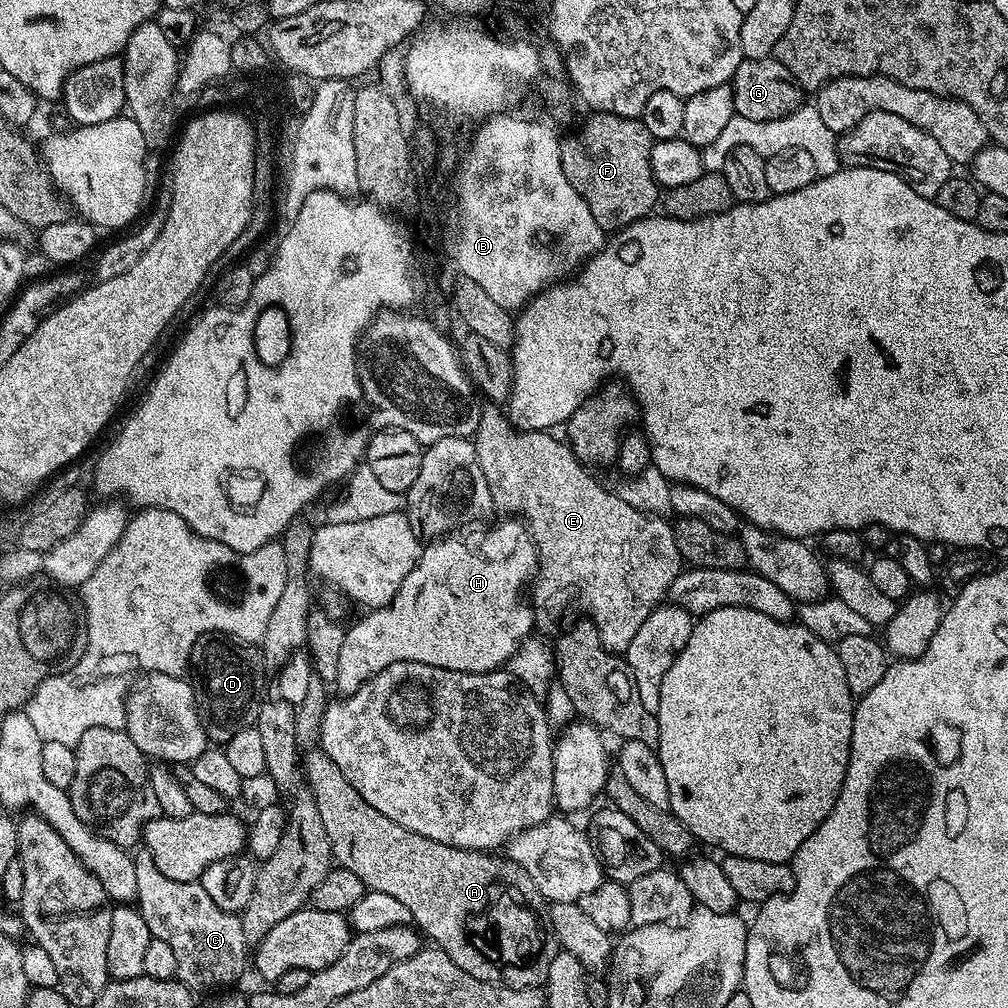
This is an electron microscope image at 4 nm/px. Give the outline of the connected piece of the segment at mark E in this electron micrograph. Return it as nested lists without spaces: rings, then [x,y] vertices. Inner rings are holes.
[[[488,406],[480,413],[474,437],[476,461],[478,466],[482,466],[486,486],[490,486],[493,505],[497,509],[517,512],[528,523],[529,533],[540,532],[534,536],[540,577],[532,588],[531,607],[536,610],[544,608],[545,618],[552,620],[575,602],[579,592],[584,596],[589,614],[600,623],[599,643],[609,653],[623,653],[630,646],[630,638],[638,634],[638,626],[642,626],[650,609],[667,597],[668,588],[682,571],[682,561],[669,523],[638,511],[616,496],[615,491],[607,492],[583,468],[585,465],[569,445],[563,439],[555,440],[551,431],[517,428],[508,419],[506,434],[496,436],[496,415],[499,412],[499,407]]]

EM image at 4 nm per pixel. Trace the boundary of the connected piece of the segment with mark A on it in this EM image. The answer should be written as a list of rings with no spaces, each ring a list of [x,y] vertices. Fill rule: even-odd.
[[[327,751],[312,752],[308,757],[306,755],[302,760],[302,772],[308,778],[307,787],[316,798],[316,805],[322,814],[322,824],[326,826],[326,834],[330,834],[330,842],[332,843],[332,854],[335,863],[339,867],[353,871],[362,878],[368,890],[381,892],[382,894],[390,894],[390,898],[394,898],[397,902],[402,902],[402,906],[406,906],[406,910],[410,910],[412,915],[412,924],[420,929],[426,936],[427,934],[444,947],[444,952],[457,965],[459,971],[470,974],[474,978],[483,980],[486,984],[495,984],[506,988],[530,988],[533,990],[547,985],[548,971],[550,970],[550,962],[556,957],[558,951],[558,943],[554,932],[552,931],[549,921],[542,918],[536,913],[536,908],[532,905],[531,896],[534,896],[533,889],[520,885],[521,873],[515,869],[506,870],[504,864],[500,860],[495,860],[495,855],[488,852],[471,852],[468,848],[455,848],[454,846],[446,846],[442,842],[434,842],[430,838],[426,838],[422,834],[414,834],[410,830],[406,830],[406,826],[398,826],[398,822],[394,822],[390,818],[386,818],[386,814],[378,814],[378,810],[374,810],[374,806],[370,806],[370,802],[366,802],[366,798],[362,798],[362,794],[358,794],[358,790],[354,790],[354,786],[342,774],[342,770],[328,757]]]

